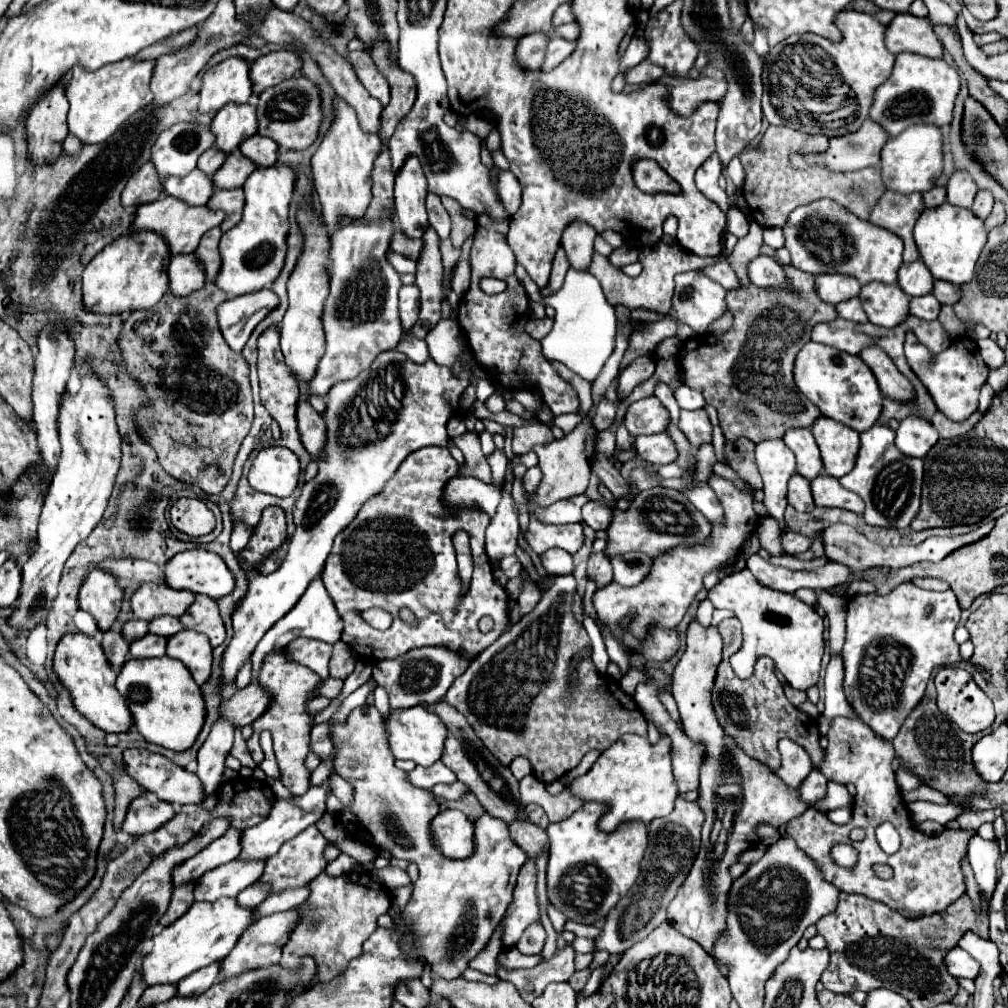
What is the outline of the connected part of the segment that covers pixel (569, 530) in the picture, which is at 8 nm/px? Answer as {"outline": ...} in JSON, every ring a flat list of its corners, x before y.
{"outline":[[531,517,527,531,527,545,537,555,545,553,551,547,561,547,567,553,575,553,583,543,583,527,579,523,573,525,543,525,535,517]]}

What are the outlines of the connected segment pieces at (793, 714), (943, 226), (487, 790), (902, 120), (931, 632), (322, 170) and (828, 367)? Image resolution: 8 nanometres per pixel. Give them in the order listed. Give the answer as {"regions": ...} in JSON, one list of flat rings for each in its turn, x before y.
{"regions":[[[723,619,719,625,719,633,723,637,723,659,717,667,717,683,715,683,715,707,717,707,717,719,723,731,753,759,765,763,771,771,777,771,781,765,777,741,783,737,793,739,799,743,813,759,817,759,817,769,821,767,825,759,825,749,819,745,819,729,817,721,811,719,807,713,801,713,797,707,793,707,785,693,783,683,775,675,775,663,769,657,759,659,755,665,755,673,751,679,741,681,729,665,729,657,741,647,741,625,739,619]],[[943,203,933,209,925,209,923,215,915,223,913,237,919,249,921,261,927,265,931,275,935,279,943,279,953,285,963,285,973,279,975,263,987,241,983,221,975,217,969,209,955,207,949,203]],[[437,701,427,707,423,705,423,709,437,715,443,721,443,725,447,727,447,739,445,739,441,761,457,775,457,779,461,783,467,785,467,789,479,799,483,809,489,815,503,819,507,825,511,825,513,821,527,821,529,813,527,813,527,809,521,807,521,801,519,801,519,781,513,777,511,769,507,765,499,763,499,759,491,751,487,751,483,741,479,737,475,737,475,731,467,723,467,719,459,711,455,711,455,707,451,707,447,701]],[[903,51,895,57,889,79,875,89,873,103,869,107,869,119,881,125,889,137,897,137,901,131,917,123,929,123,935,127,949,125,957,91,959,75,943,59,929,59,919,53]],[[903,583,895,587,895,591,883,597,875,593,851,597,851,601,847,603,847,637,841,651,843,665,845,665,843,687,851,707,877,735,891,741,897,735,903,719,907,717,907,711,911,711,911,707,915,707,915,703,923,697,929,681,929,673,933,673,933,669,937,667,955,665,957,661,961,661,959,645,953,639,953,631,959,623,959,615,961,609,951,589,943,593,935,593,935,591,919,589,913,583]],[[339,95,333,97,333,121,317,147,313,165,313,185,319,195,321,213,329,231,337,227,337,217,361,217,371,201,371,169,381,151,381,141,375,133,365,133,359,125,357,113]],[[809,341,795,359,795,385,797,389,821,411,821,415,831,417,859,433,867,431,881,413,883,395,875,383,871,369,855,355,847,355,835,347]]]}

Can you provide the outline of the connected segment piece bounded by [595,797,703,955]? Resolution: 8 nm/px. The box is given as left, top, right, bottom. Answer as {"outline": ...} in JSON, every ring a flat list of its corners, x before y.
{"outline":[[677,797,675,809,667,817,655,819,649,825,649,845,641,863,641,875,629,895,625,895,619,901,619,907,615,907,615,911,611,911,611,915,605,919,603,933,595,939,595,951,607,951,611,955,625,953,667,919,667,905,675,897,679,885,687,879,697,857,701,825,703,811,699,809,699,805,689,803,681,797]]}

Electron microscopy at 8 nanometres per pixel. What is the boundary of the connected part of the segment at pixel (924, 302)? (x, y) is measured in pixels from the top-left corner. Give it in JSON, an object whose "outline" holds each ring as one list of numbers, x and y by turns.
{"outline":[[923,295,923,297,913,297,909,303,909,311,911,315,925,319,925,321,933,321,937,319,941,309,941,303,933,297,933,295]]}

